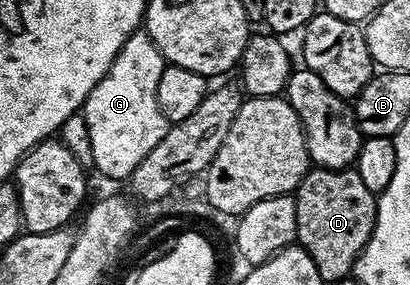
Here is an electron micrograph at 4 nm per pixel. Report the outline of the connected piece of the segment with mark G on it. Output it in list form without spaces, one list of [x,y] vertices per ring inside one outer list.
[[[138,32],[130,36],[127,44],[115,56],[107,76],[95,84],[93,91],[87,96],[83,107],[85,114],[85,130],[89,133],[89,154],[93,157],[93,166],[105,178],[121,178],[127,180],[139,168],[143,156],[163,140],[163,136],[168,132],[170,123],[159,112],[159,100],[157,99],[157,89],[159,88],[159,76],[163,76],[166,68],[166,60],[159,52],[159,48],[151,40],[151,36],[144,32]]]

